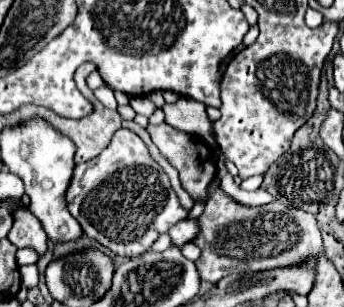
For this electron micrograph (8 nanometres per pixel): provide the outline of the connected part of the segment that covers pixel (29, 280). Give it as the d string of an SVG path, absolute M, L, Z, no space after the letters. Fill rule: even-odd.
M21 265L19 267L21 271L21 285L23 287L35 287L37 281L39 281L39 273L37 273L37 265Z

